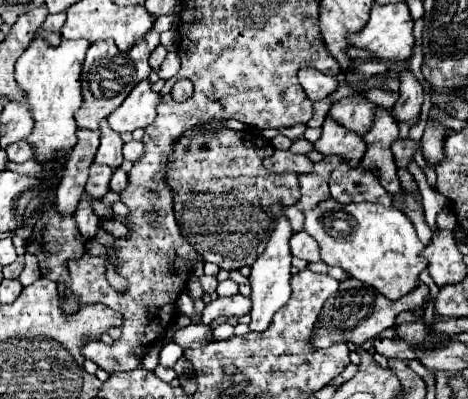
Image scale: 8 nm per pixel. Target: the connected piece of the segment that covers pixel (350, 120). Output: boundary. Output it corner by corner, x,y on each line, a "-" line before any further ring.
355,94
339,102
333,102
329,116
335,118
345,128
363,136
373,120
373,102
365,100
361,94

